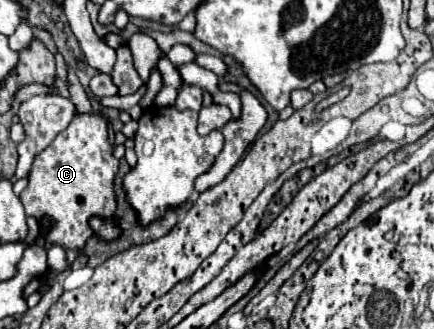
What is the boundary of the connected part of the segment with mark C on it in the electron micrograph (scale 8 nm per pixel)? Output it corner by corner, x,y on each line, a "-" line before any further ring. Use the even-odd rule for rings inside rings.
96,113
76,115
72,123
36,155
28,175
28,187
20,193
20,201
26,209
26,215
50,217
52,229
46,235
46,247
60,245
64,249
82,249
86,239
92,235
88,219
92,215
114,215
116,171
118,159
114,159
112,145
108,143
106,119

